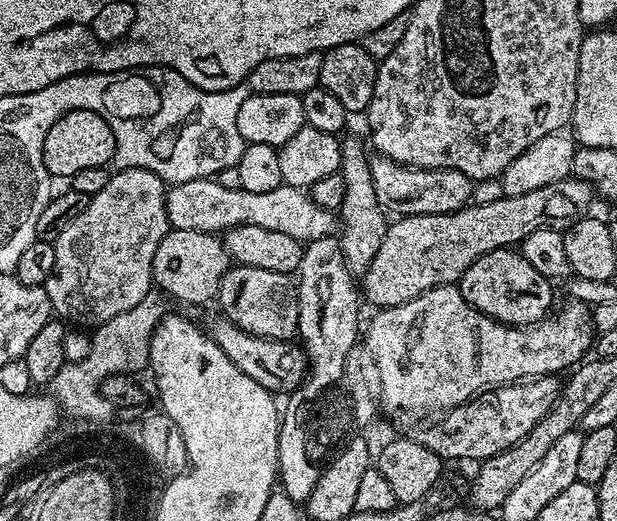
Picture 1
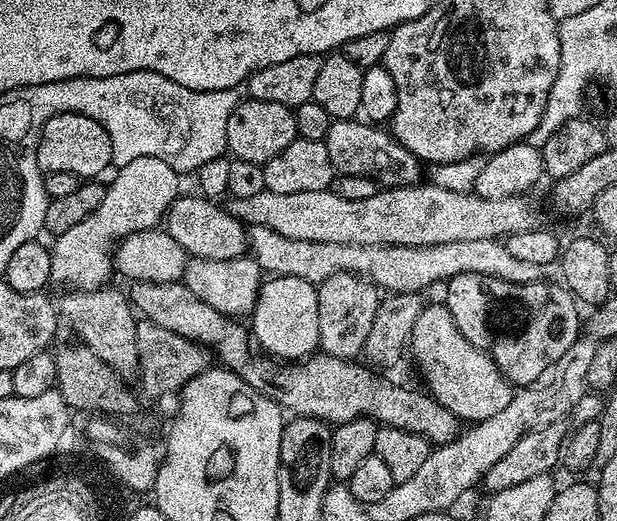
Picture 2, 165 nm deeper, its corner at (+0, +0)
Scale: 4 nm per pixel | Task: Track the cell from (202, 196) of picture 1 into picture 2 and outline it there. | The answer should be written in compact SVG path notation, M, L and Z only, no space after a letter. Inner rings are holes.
M421 182L417 185L410 187L398 187L381 189L371 198L364 198L361 201L347 201L346 198L340 198L334 194L331 189L326 191L311 191L310 194L274 194L273 192L265 190L262 194L254 194L254 198L231 198L227 201L226 209L228 213L234 216L234 218L241 221L245 226L253 226L258 224L260 226L269 227L270 230L277 231L278 234L286 235L288 238L302 239L307 242L330 242L330 243L342 243L348 245L360 245L360 246L416 246L422 247L424 245L436 245L446 242L464 241L464 240L484 240L500 237L506 238L510 233L521 232L522 230L530 230L541 225L540 212L535 208L531 197L527 195L523 196L507 196L500 199L484 199L477 195L475 192L462 192L460 190L454 190L452 188L446 188L444 186L432 186L427 182Z

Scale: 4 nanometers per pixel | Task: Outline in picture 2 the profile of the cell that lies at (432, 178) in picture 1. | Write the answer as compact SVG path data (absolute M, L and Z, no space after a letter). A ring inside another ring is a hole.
M360 118L332 120L328 136L324 139L326 150L330 150L330 162L339 175L358 174L376 181L387 188L410 187L421 183L422 162L406 146L393 138L391 131Z

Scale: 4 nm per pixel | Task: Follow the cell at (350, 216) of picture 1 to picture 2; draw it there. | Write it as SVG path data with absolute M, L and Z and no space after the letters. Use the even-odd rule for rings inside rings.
M353 272L336 273L318 284L318 338L319 351L325 356L356 360L366 346L382 299L381 289L371 280Z

